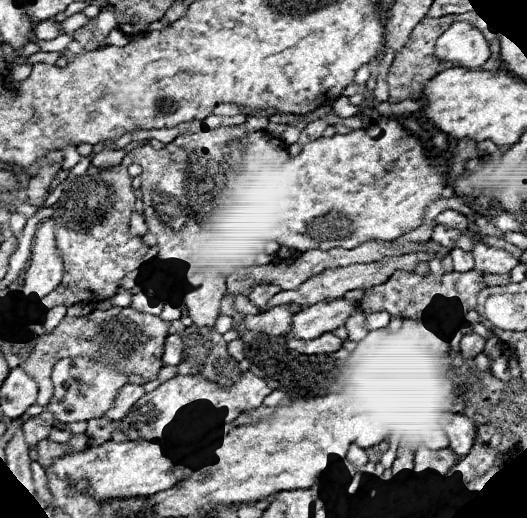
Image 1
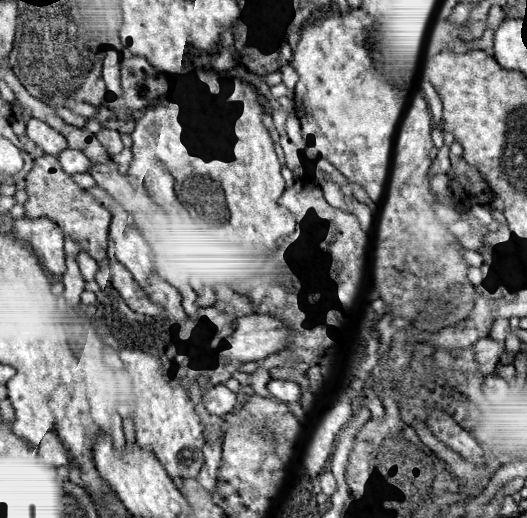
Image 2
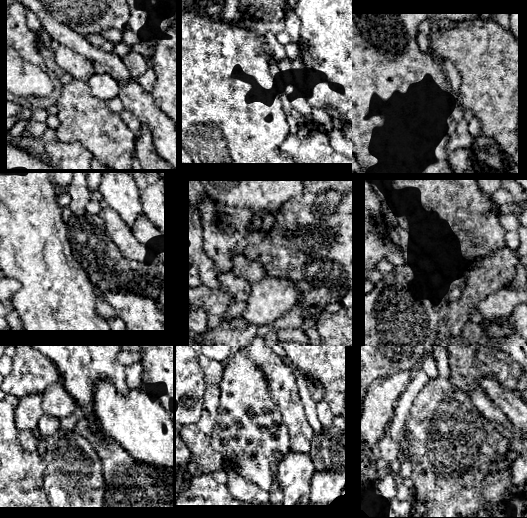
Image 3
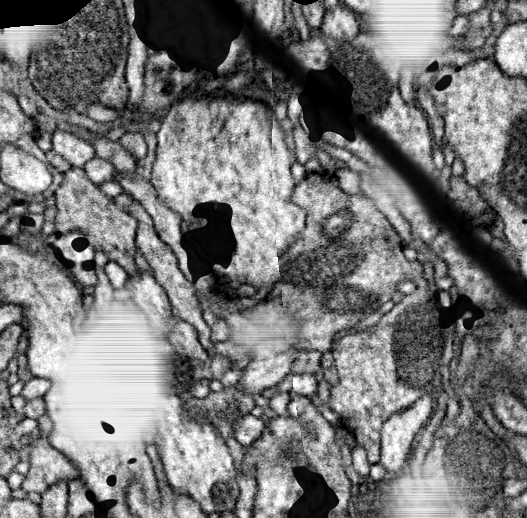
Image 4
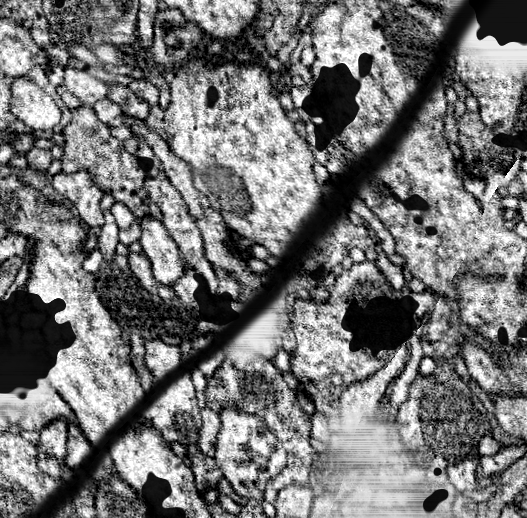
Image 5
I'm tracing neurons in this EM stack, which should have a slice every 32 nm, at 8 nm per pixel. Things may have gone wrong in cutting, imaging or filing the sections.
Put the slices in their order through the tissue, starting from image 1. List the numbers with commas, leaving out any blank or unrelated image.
1, 5, 4, 2, 3

